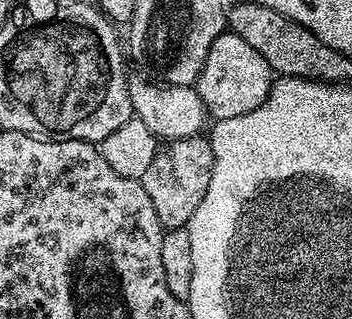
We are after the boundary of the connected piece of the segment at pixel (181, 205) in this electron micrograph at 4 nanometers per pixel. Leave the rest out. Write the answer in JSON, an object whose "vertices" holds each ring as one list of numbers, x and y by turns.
{"vertices":[[203,134,168,140,160,147,149,170,145,170,142,182,145,194,149,194,149,202,153,202,153,210,157,210,157,218,164,229,187,227,187,223,193,218,193,210,201,206,205,190,209,190,214,161,211,141]]}

